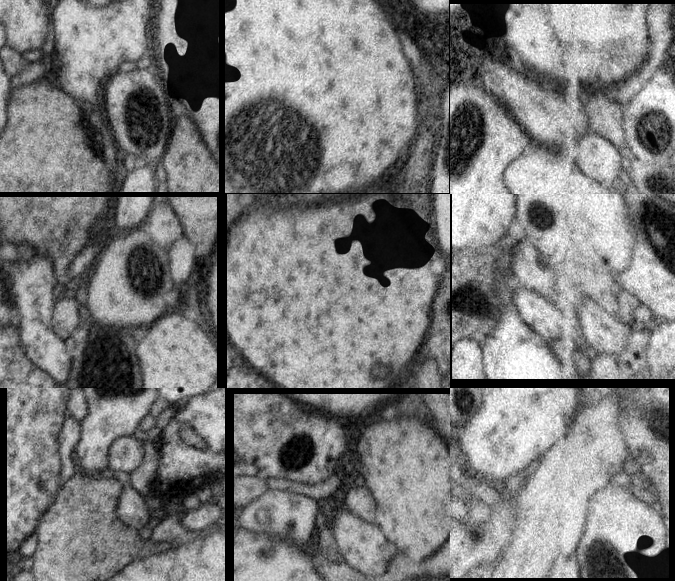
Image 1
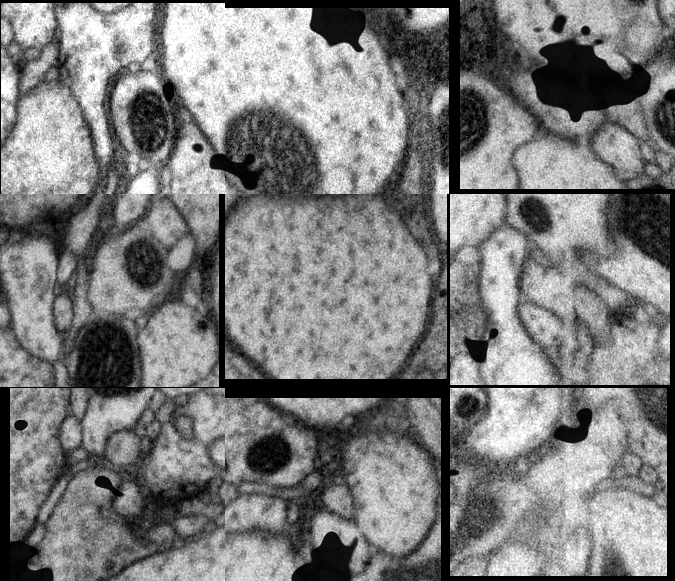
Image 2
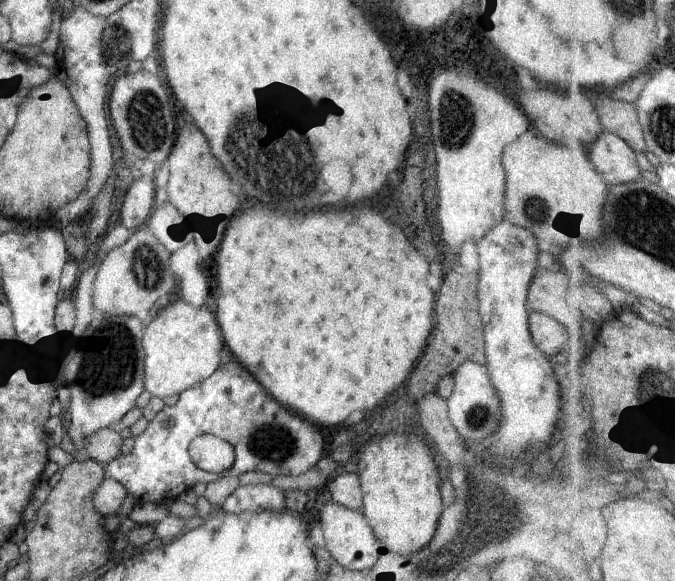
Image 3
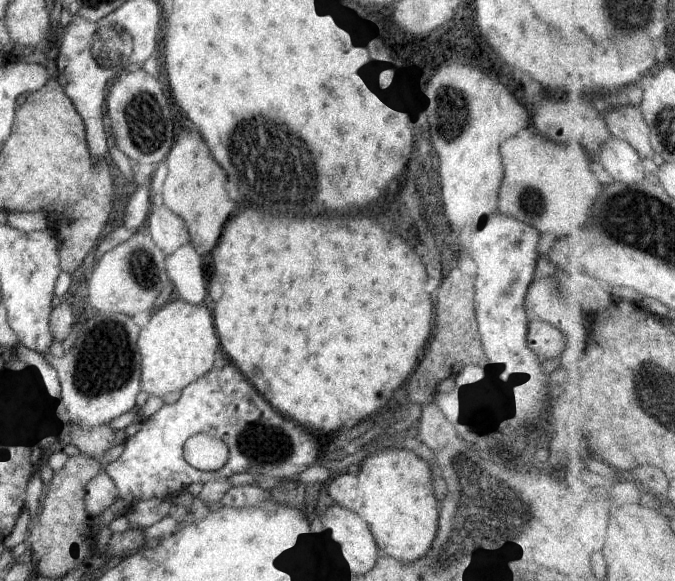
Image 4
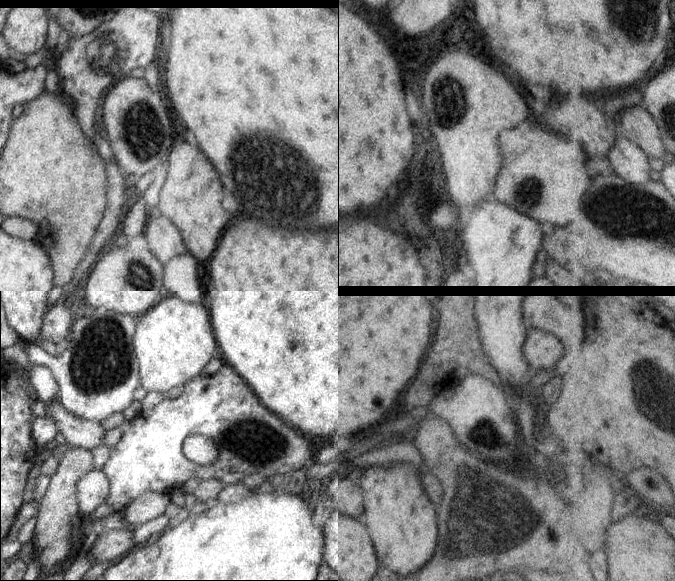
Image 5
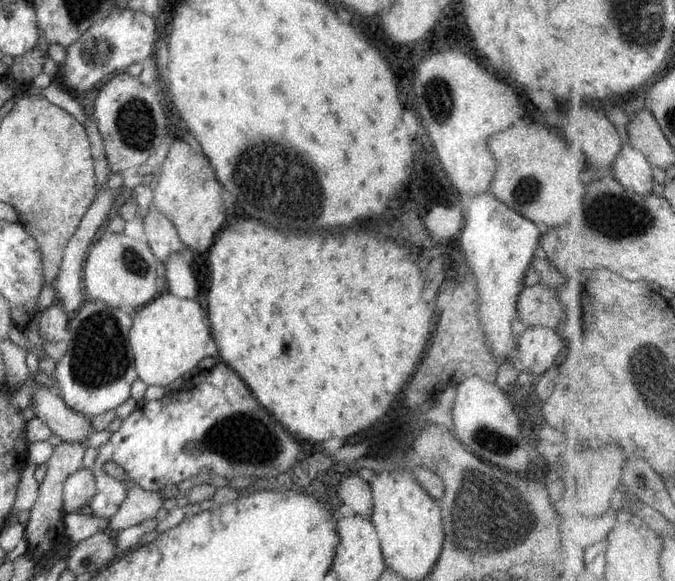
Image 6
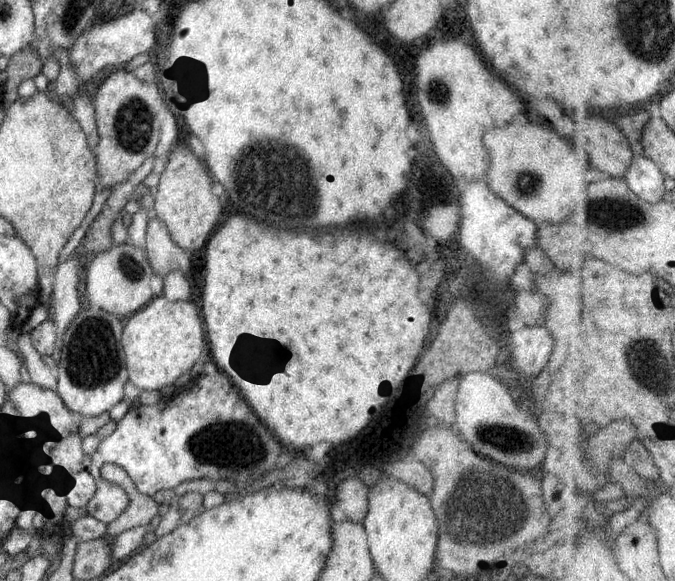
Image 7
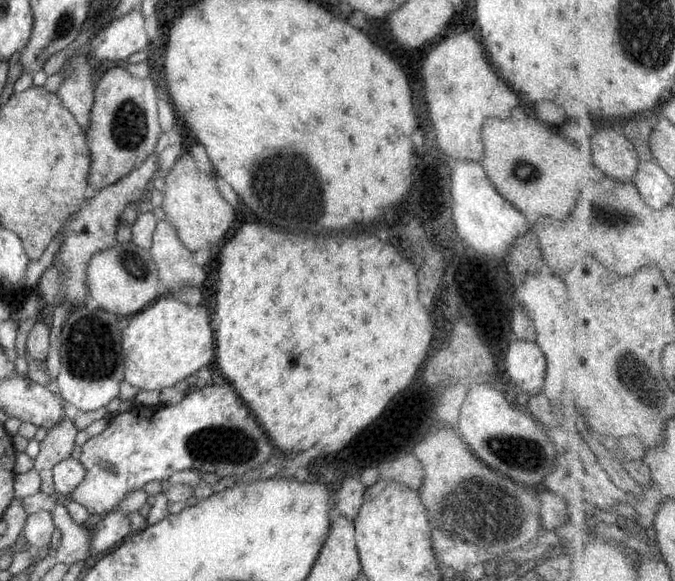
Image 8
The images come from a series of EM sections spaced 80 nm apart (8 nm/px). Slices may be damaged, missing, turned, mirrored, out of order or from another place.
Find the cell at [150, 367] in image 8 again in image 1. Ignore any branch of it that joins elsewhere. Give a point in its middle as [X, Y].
[177, 359]

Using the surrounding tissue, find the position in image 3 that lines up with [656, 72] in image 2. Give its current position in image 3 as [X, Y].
[647, 77]

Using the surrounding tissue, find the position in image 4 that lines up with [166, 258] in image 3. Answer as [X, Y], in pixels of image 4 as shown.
[166, 258]

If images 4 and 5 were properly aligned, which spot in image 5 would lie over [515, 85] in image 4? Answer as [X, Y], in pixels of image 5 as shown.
[516, 80]

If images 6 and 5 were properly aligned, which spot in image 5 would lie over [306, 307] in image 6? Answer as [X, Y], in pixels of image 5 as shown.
[308, 307]

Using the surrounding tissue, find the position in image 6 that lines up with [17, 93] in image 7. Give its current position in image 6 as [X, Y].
[15, 94]

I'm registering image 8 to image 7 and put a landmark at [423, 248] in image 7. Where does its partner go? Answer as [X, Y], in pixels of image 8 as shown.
[419, 241]

